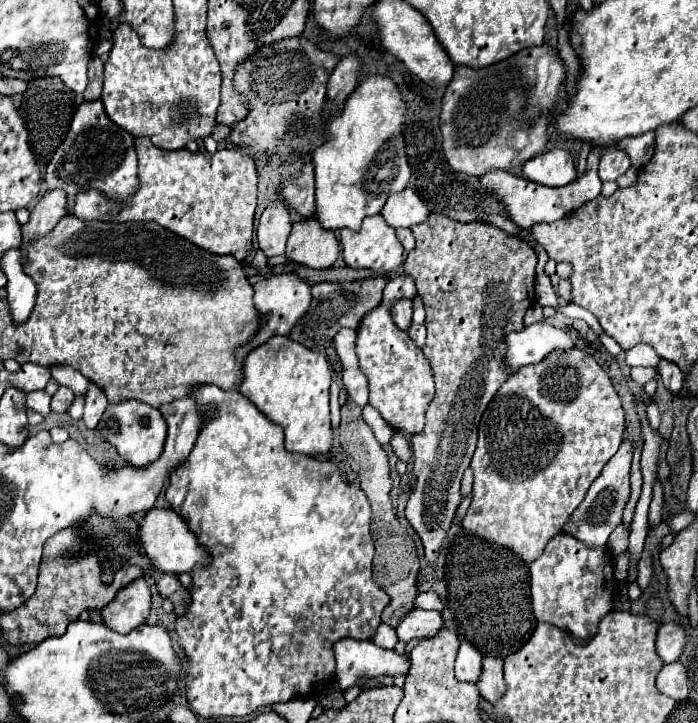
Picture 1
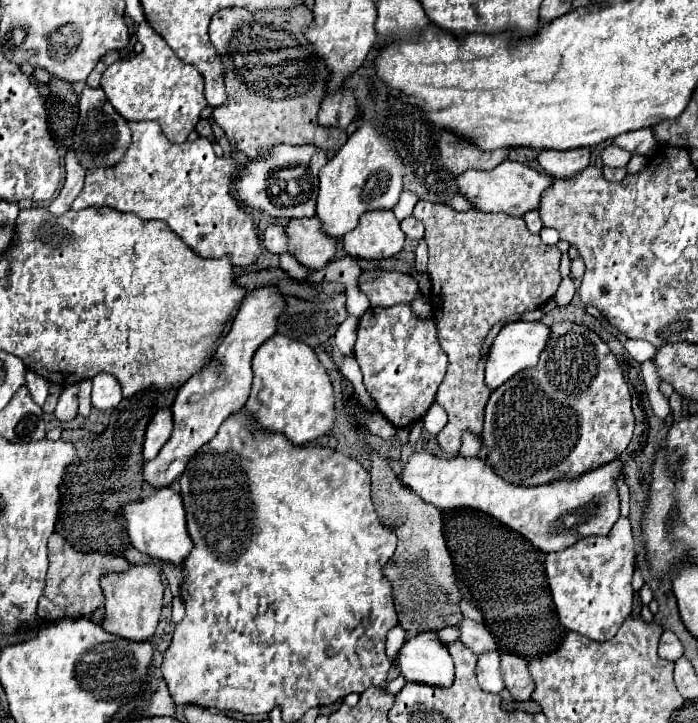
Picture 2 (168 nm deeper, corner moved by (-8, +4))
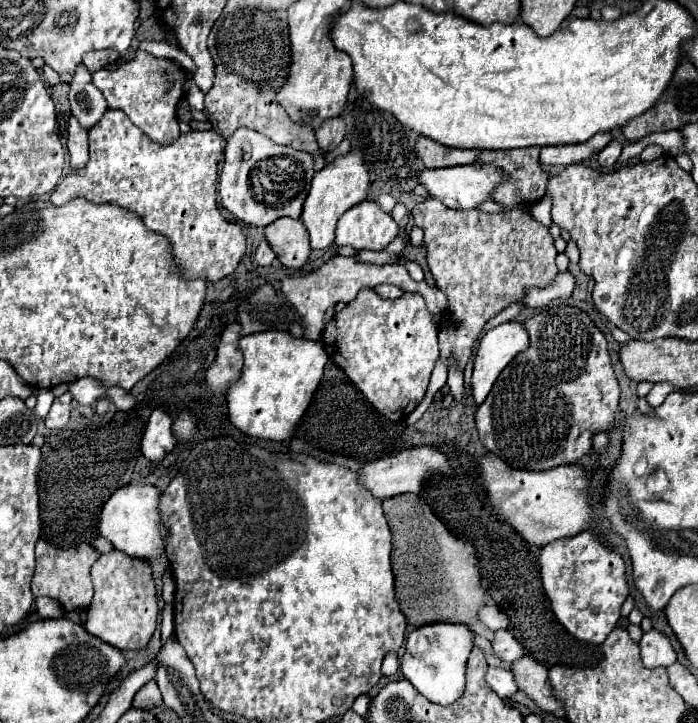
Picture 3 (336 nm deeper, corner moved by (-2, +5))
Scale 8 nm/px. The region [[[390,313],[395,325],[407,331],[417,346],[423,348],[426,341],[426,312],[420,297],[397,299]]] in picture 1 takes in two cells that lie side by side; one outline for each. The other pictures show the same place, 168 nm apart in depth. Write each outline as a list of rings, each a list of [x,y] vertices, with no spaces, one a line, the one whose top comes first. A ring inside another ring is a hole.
[[[418,296],[414,297],[413,317],[407,334],[419,348],[423,348],[426,341],[426,312]]]
[[[406,297],[397,299],[391,306],[390,313],[399,329],[407,331],[411,325],[414,310],[414,298]]]

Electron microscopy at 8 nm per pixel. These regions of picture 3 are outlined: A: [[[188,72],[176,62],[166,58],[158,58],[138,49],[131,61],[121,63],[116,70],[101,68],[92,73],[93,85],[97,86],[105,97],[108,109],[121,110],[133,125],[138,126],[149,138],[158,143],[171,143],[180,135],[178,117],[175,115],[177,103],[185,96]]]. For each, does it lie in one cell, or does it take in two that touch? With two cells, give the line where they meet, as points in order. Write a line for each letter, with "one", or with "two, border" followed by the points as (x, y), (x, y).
A: one

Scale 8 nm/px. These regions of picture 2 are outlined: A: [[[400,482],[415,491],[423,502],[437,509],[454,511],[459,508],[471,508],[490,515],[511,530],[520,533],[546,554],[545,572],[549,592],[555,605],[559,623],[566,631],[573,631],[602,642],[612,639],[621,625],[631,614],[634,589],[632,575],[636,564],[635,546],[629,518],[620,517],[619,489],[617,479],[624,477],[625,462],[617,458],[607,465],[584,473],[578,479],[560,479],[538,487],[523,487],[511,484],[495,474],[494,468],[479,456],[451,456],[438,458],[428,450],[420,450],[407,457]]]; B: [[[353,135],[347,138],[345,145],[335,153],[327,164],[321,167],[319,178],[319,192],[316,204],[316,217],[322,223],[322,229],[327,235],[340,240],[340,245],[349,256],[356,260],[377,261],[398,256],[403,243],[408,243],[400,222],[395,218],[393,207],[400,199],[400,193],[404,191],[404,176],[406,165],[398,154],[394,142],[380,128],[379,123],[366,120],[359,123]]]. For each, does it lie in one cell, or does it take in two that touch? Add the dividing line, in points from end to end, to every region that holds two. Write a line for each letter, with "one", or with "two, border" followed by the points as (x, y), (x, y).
A: two, border (620, 517), (606, 534), (589, 535), (579, 538), (561, 550), (546, 554)
B: two, border (392, 210), (367, 210), (358, 219), (357, 224), (339, 239)

